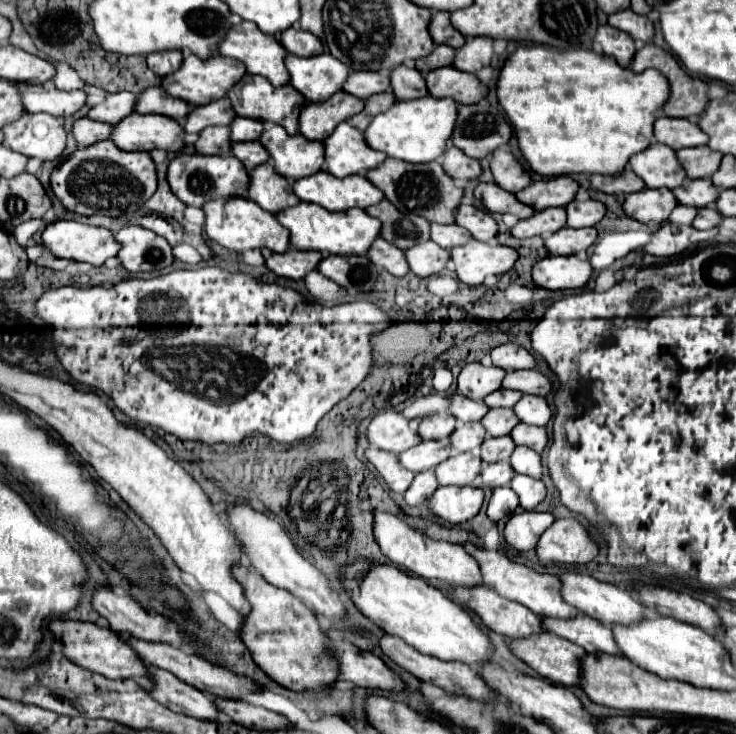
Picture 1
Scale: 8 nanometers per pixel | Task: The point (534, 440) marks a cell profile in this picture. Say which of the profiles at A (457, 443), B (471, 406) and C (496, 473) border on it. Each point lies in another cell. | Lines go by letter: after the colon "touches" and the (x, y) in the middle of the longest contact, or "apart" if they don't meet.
A: apart
B: apart
C: apart

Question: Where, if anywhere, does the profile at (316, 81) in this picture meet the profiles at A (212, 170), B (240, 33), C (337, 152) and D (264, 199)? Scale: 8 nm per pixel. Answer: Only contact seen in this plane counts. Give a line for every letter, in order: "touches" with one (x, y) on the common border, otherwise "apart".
A: apart
B: touches (286, 68)
C: apart
D: apart

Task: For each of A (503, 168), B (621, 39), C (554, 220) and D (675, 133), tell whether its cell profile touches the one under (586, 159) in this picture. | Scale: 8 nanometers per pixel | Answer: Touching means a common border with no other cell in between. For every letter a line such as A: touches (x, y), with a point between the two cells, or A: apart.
A: touches (526, 167)
B: touches (616, 60)
C: apart
D: touches (652, 127)

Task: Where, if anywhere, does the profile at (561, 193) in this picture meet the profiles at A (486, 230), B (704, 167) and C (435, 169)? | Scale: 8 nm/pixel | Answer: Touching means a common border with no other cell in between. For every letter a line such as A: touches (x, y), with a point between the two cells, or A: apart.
A: apart
B: apart
C: apart

